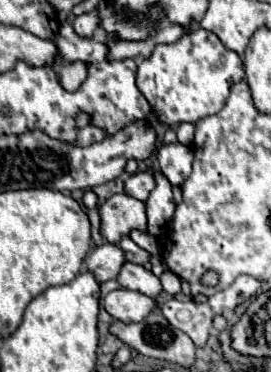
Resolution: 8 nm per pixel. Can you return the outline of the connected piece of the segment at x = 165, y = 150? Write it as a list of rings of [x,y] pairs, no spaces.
[[[165,143],[159,147],[157,163],[163,175],[169,179],[169,183],[177,185],[177,183],[183,183],[191,171],[193,151],[191,147],[181,143]]]

